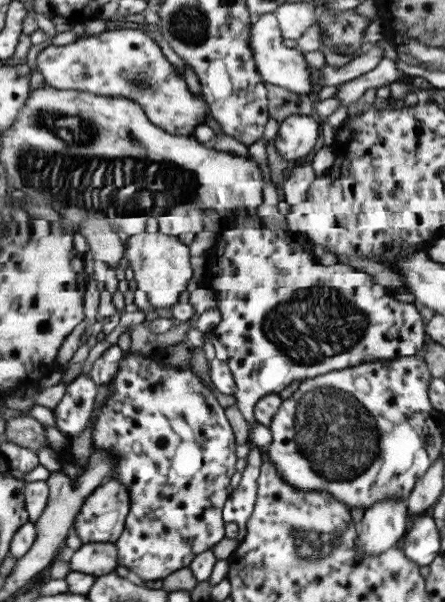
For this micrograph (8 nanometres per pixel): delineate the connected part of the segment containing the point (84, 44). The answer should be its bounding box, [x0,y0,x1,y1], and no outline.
[36,29,209,136]

